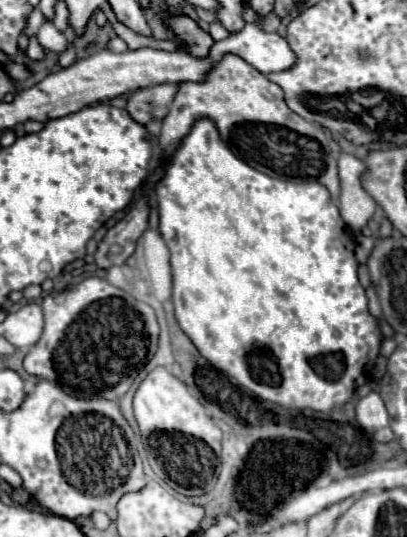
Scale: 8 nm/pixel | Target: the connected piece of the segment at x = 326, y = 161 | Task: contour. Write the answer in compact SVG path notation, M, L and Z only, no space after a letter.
M225 54L221 62L211 66L211 70L205 74L205 80L201 82L177 84L173 104L161 122L161 160L175 152L181 138L189 134L191 126L201 116L211 118L235 156L245 160L255 170L281 180L319 180L319 184L329 190L331 200L337 200L337 146L331 144L321 126L315 126L289 110L283 98L283 90L239 56Z

